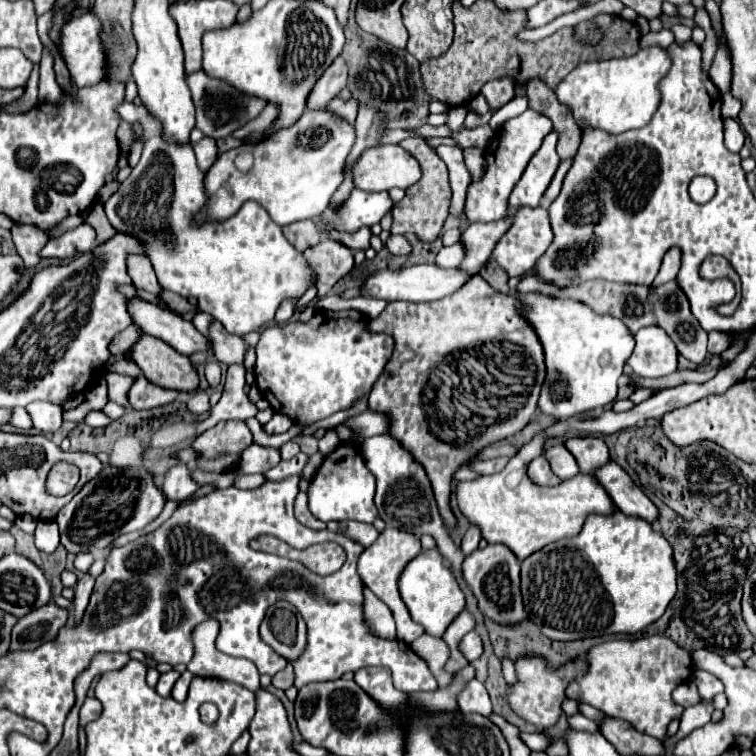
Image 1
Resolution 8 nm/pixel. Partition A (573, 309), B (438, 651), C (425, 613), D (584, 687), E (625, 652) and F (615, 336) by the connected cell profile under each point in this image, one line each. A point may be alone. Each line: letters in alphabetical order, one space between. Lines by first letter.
A F
B
C
D E

